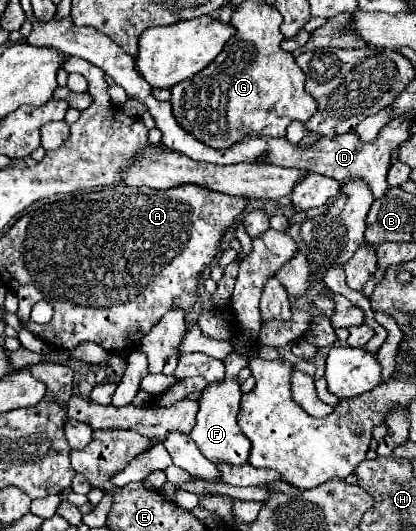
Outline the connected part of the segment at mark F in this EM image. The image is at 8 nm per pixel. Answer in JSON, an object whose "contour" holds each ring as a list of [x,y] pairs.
{"contour":[[[228,354],[224,360],[226,376],[220,382],[210,382],[198,398],[200,410],[196,416],[196,426],[192,428],[190,436],[200,448],[200,452],[212,460],[212,462],[228,462],[228,464],[244,464],[250,456],[250,440],[246,434],[240,430],[236,416],[240,410],[240,396],[242,396],[242,386],[238,382],[240,370],[246,366],[246,360],[236,354]]]}

